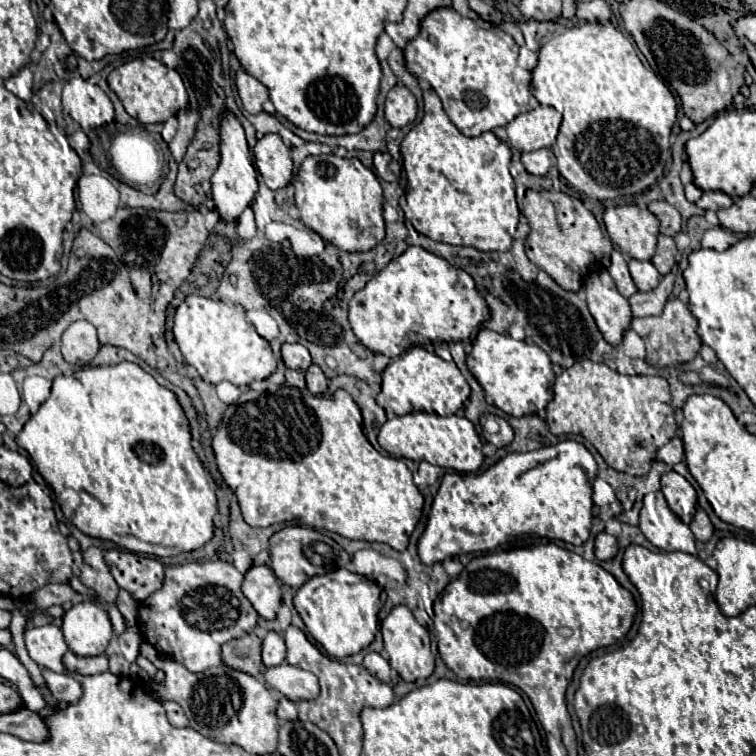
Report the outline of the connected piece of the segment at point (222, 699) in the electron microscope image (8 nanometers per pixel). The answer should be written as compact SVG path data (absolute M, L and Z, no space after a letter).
M146 641L140 643L140 655L150 659L156 667L162 667L166 673L162 687L154 687L152 695L158 701L176 701L184 709L192 729L196 729L212 741L240 745L244 751L252 755L276 751L280 729L276 717L278 701L270 695L264 683L226 665L210 667L202 673L192 673L186 667L180 667L180 663L156 653L156 649Z

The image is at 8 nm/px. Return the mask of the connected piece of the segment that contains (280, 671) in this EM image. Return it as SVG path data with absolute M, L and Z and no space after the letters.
M282 663L278 667L270 667L264 673L264 679L270 689L280 691L290 701L314 699L320 693L318 679L310 671L294 667L290 663Z

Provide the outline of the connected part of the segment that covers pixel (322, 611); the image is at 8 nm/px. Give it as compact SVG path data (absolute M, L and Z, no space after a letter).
M336 569L328 575L316 575L308 579L294 597L294 607L300 613L310 635L332 657L348 657L366 649L378 629L378 613L386 603L386 592L372 579L350 573L348 569Z

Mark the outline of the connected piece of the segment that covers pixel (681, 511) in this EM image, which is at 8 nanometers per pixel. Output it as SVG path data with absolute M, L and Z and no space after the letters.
M676 471L662 475L662 493L668 507L684 521L690 523L696 513L696 489Z

